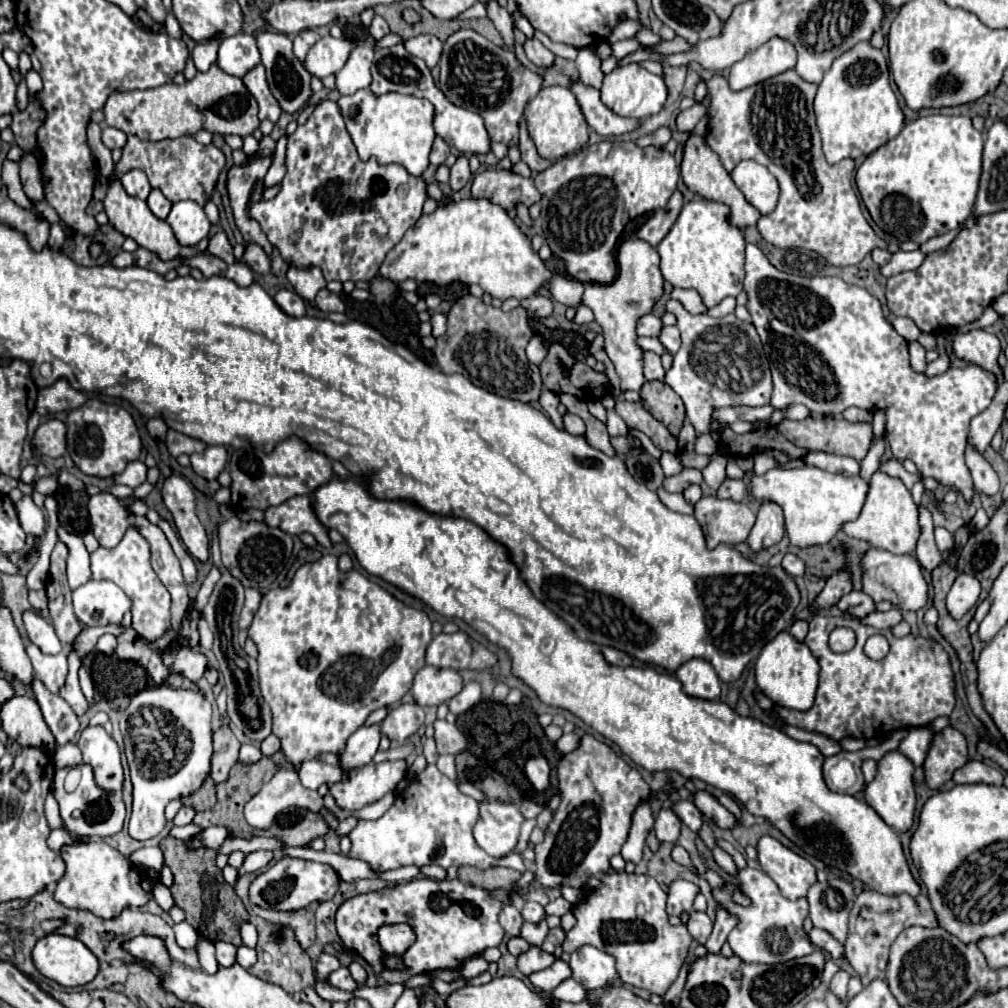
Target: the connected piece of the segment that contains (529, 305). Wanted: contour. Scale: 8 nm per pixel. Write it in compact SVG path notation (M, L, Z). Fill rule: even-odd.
M532 296L522 300L522 306L536 318L546 318L552 316L552 300L546 296Z

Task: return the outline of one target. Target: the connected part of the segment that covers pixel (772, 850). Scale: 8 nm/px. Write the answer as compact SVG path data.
M772 836L760 838L758 862L788 900L804 898L808 888L816 882L816 868Z

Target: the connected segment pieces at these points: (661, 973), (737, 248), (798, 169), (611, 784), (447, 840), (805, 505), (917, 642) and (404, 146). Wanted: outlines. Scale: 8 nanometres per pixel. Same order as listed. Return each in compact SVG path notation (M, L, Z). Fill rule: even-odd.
M608 872L600 878L600 882L602 884L598 888L572 906L576 926L566 934L562 944L564 952L570 954L584 944L596 946L616 956L622 982L664 996L688 958L692 936L686 926L672 926L668 922L666 892L652 876Z
M692 200L682 206L682 212L666 238L658 244L658 256L660 256L660 270L664 280L668 280L672 286L678 288L692 288L700 294L706 308L712 308L720 304L726 296L738 296L742 292L744 282L744 236L738 228L728 224L728 206L718 202L706 202L706 200Z
M794 70L782 72L780 76L774 76L756 86L744 88L740 92L730 90L728 82L722 76L714 76L708 80L708 92L712 96L712 104L708 112L708 132L704 136L704 142L720 156L720 162L724 164L728 172L740 160L754 160L766 166L770 174L778 180L780 198L778 198L776 210L770 212L768 216L760 216L758 220L758 232L768 244L778 246L778 248L814 250L832 266L858 264L864 260L866 254L870 254L872 248L876 247L889 252L898 252L899 244L880 240L860 210L858 196L852 190L854 160L842 160L834 166L826 164L822 148L820 148L820 134L814 122L814 110L812 110L816 90L818 90L818 84L806 82Z
M584 734L576 750L558 764L560 806L548 824L544 844L536 844L536 880L542 888L572 886L582 888L594 874L610 870L610 858L620 854L628 838L632 812L650 794L650 786L640 772L616 756L606 744Z
M428 764L424 772L416 776L404 788L392 808L378 820L358 820L358 826L348 834L352 842L350 858L364 860L374 872L396 870L406 864L418 868L436 864L442 868L450 866L506 866L524 872L520 854L508 854L506 858L488 856L472 838L472 824L476 824L478 802L458 790L458 786L446 778L434 764Z
M814 466L772 468L762 476L754 474L748 484L748 492L758 504L776 502L784 510L786 534L790 542L798 548L806 548L830 542L844 522L854 520L860 514L868 492L868 482L860 476L844 478Z
M814 614L810 618L810 632L804 644L812 650L822 668L816 700L812 708L804 712L774 706L772 714L780 726L798 726L834 740L842 740L844 736L866 740L876 732L886 732L888 728L898 730L928 726L934 718L940 716L940 706L944 706L944 714L954 710L956 682L950 656L932 638L914 634L896 638L892 630L864 626L858 618ZM838 626L846 626L856 632L856 646L850 652L836 654L828 646L828 636ZM872 634L882 634L890 642L890 652L878 662L870 660L862 650L866 638Z
M358 90L352 96L342 96L338 108L362 162L374 156L378 164L402 164L414 176L426 170L432 140L436 138L432 128L432 104L428 100L396 92L374 98L366 90Z

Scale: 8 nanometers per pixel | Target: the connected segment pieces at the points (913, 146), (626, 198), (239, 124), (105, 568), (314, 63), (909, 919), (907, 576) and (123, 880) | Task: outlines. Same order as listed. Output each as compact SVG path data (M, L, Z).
M924 116L872 152L856 172L856 186L872 220L898 242L926 242L932 236L956 230L974 210L978 180L982 172L984 138L966 116Z
M604 140L600 144L590 144L584 150L568 154L552 164L552 168L536 174L536 188L542 194L542 230L546 244L550 246L554 256L560 256L566 262L568 272L580 282L598 282L598 284L612 284L616 280L616 258L614 248L616 240L622 234L624 226L646 212L654 212L664 208L668 198L676 190L676 182L680 178L680 168L670 152L648 146L640 148L634 142L620 142L614 144Z
M212 64L208 72L198 72L192 82L184 82L182 86L178 84L164 84L148 90L116 90L110 94L106 106L104 106L104 122L106 126L114 126L126 134L136 134L138 138L144 140L164 140L164 138L178 138L178 136L192 136L198 130L208 130L216 134L238 134L238 136L248 136L252 134L260 120L258 120L258 104L254 96L248 92L244 86L242 78L230 76L224 70L220 70L218 64Z
M130 528L116 548L112 548L112 550L98 548L96 552L92 552L90 562L92 562L94 580L102 580L102 578L112 580L132 600L132 628L144 640L156 640L156 636L162 636L164 628L168 628L170 594L150 566L148 542L134 528Z
M328 34L310 48L308 60L304 62L304 66L312 76L318 76L318 78L332 76L344 68L354 46L356 42L350 38L332 38Z
M864 890L856 896L856 902L850 910L850 932L848 932L848 940L844 946L844 954L846 954L848 964L862 978L864 986L868 986L876 978L884 980L884 968L888 964L890 946L898 938L898 934L904 932L908 926L926 926L926 928L938 926L938 920L930 906L928 896L924 894L916 898L908 894L886 896L874 890Z
M870 550L862 558L862 568L864 568L864 592L872 596L872 600L878 604L882 600L892 602L900 610L914 610L918 612L920 608L926 606L928 602L928 584L922 576L920 564L912 554L892 554L888 550Z
M88 842L62 846L62 858L66 862L66 874L58 882L54 898L68 908L82 908L100 918L114 918L124 908L140 908L152 896L152 884L146 880L118 850L106 842Z

